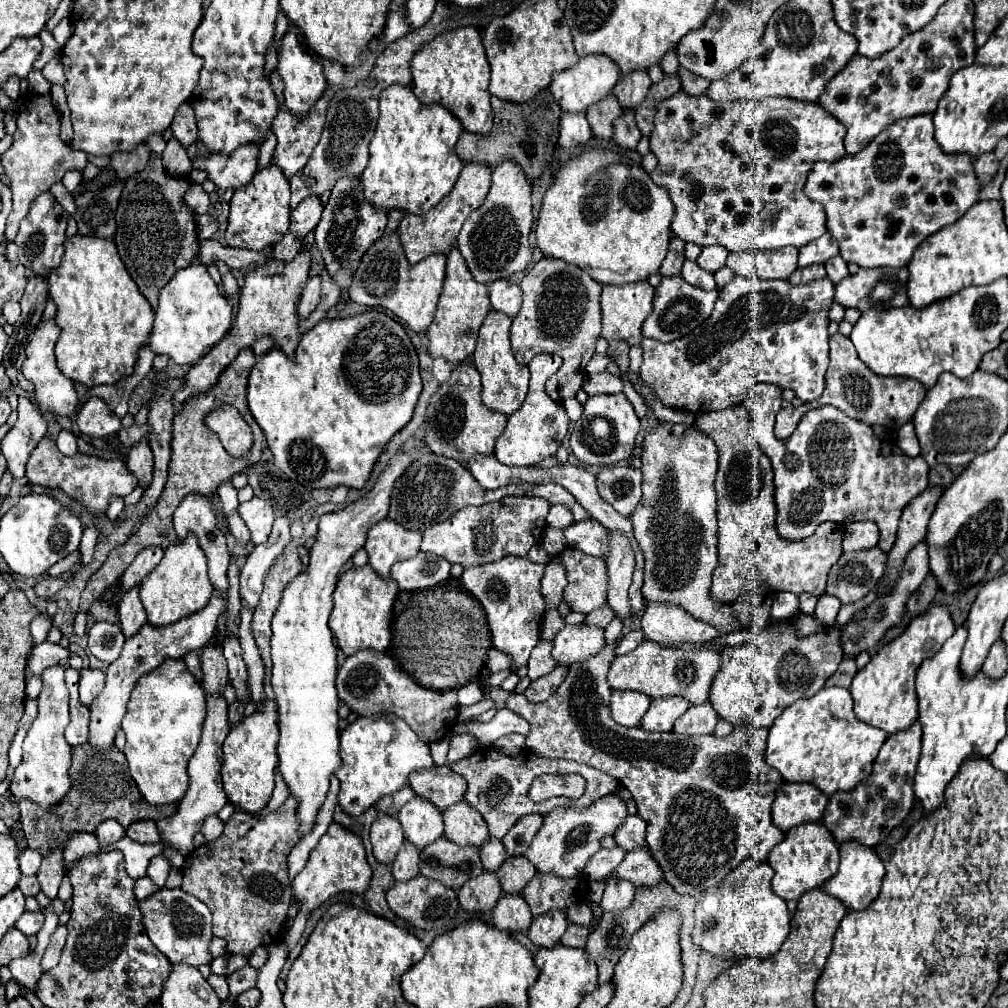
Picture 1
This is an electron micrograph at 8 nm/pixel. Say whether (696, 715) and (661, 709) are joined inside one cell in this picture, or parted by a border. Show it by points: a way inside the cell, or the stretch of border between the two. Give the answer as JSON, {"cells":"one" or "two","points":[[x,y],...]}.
{"cells":"two","points":[[673,731],[675,722],[683,714],[685,714],[685,712],[687,712],[687,710],[692,705]]}

